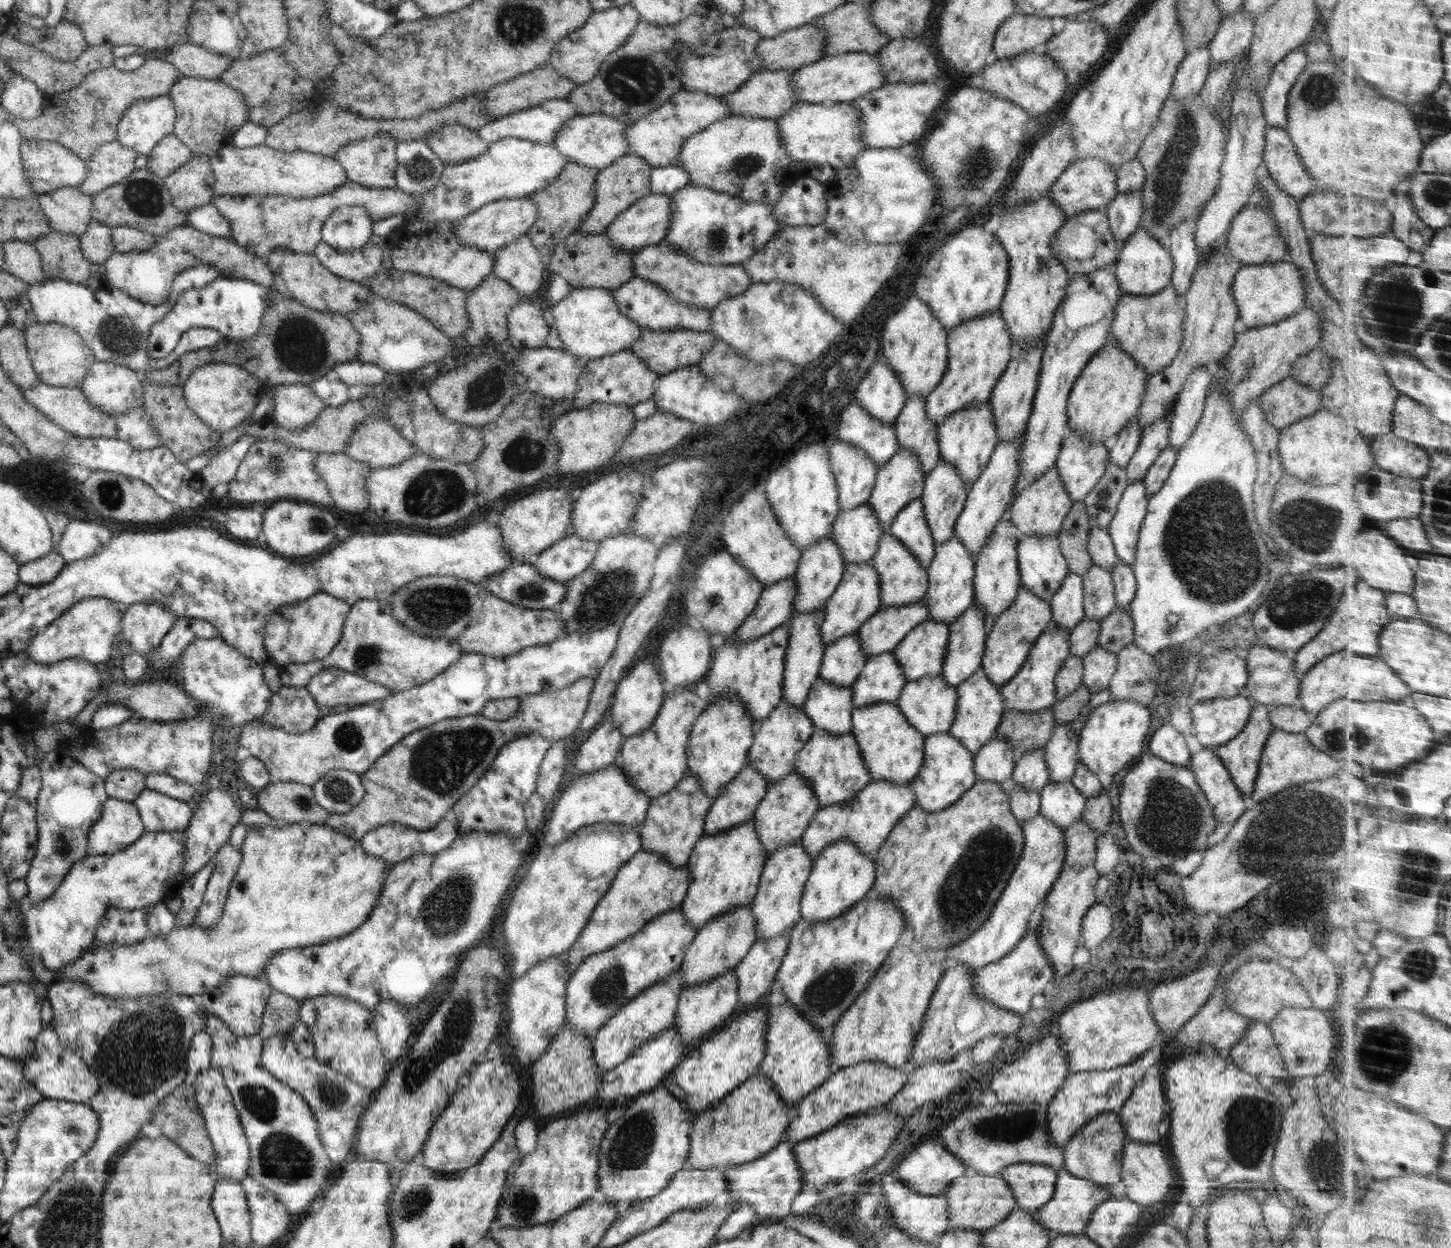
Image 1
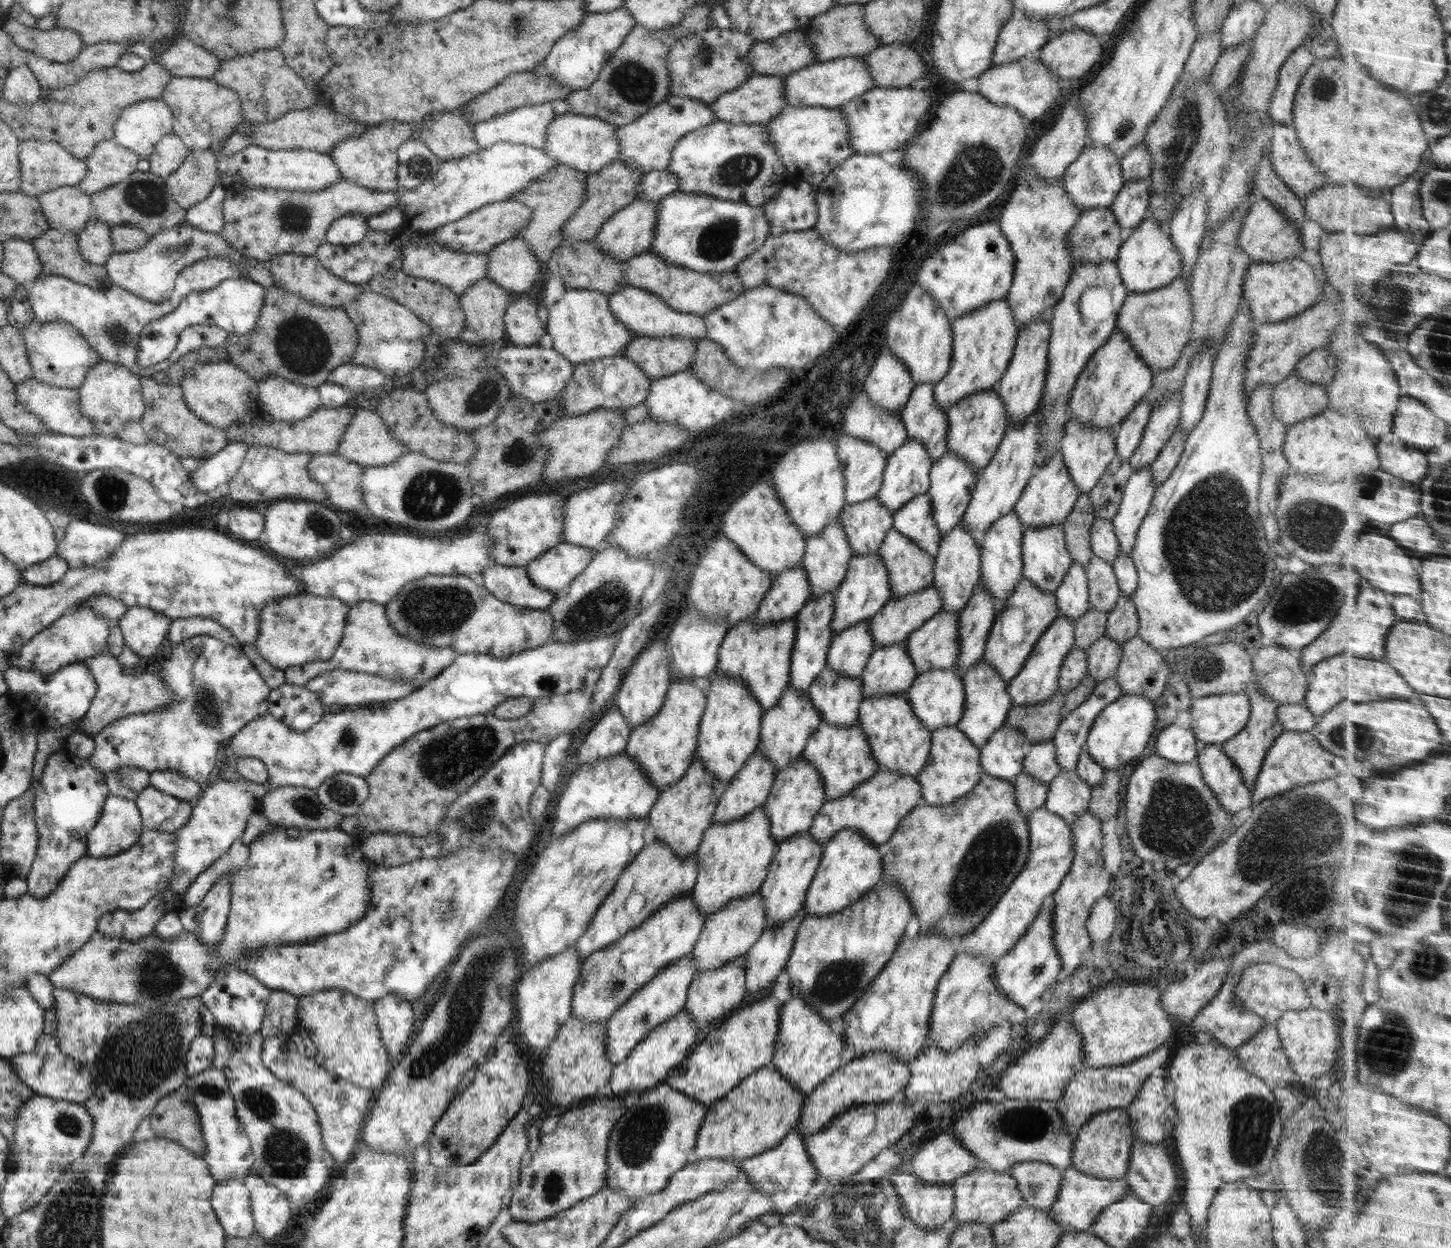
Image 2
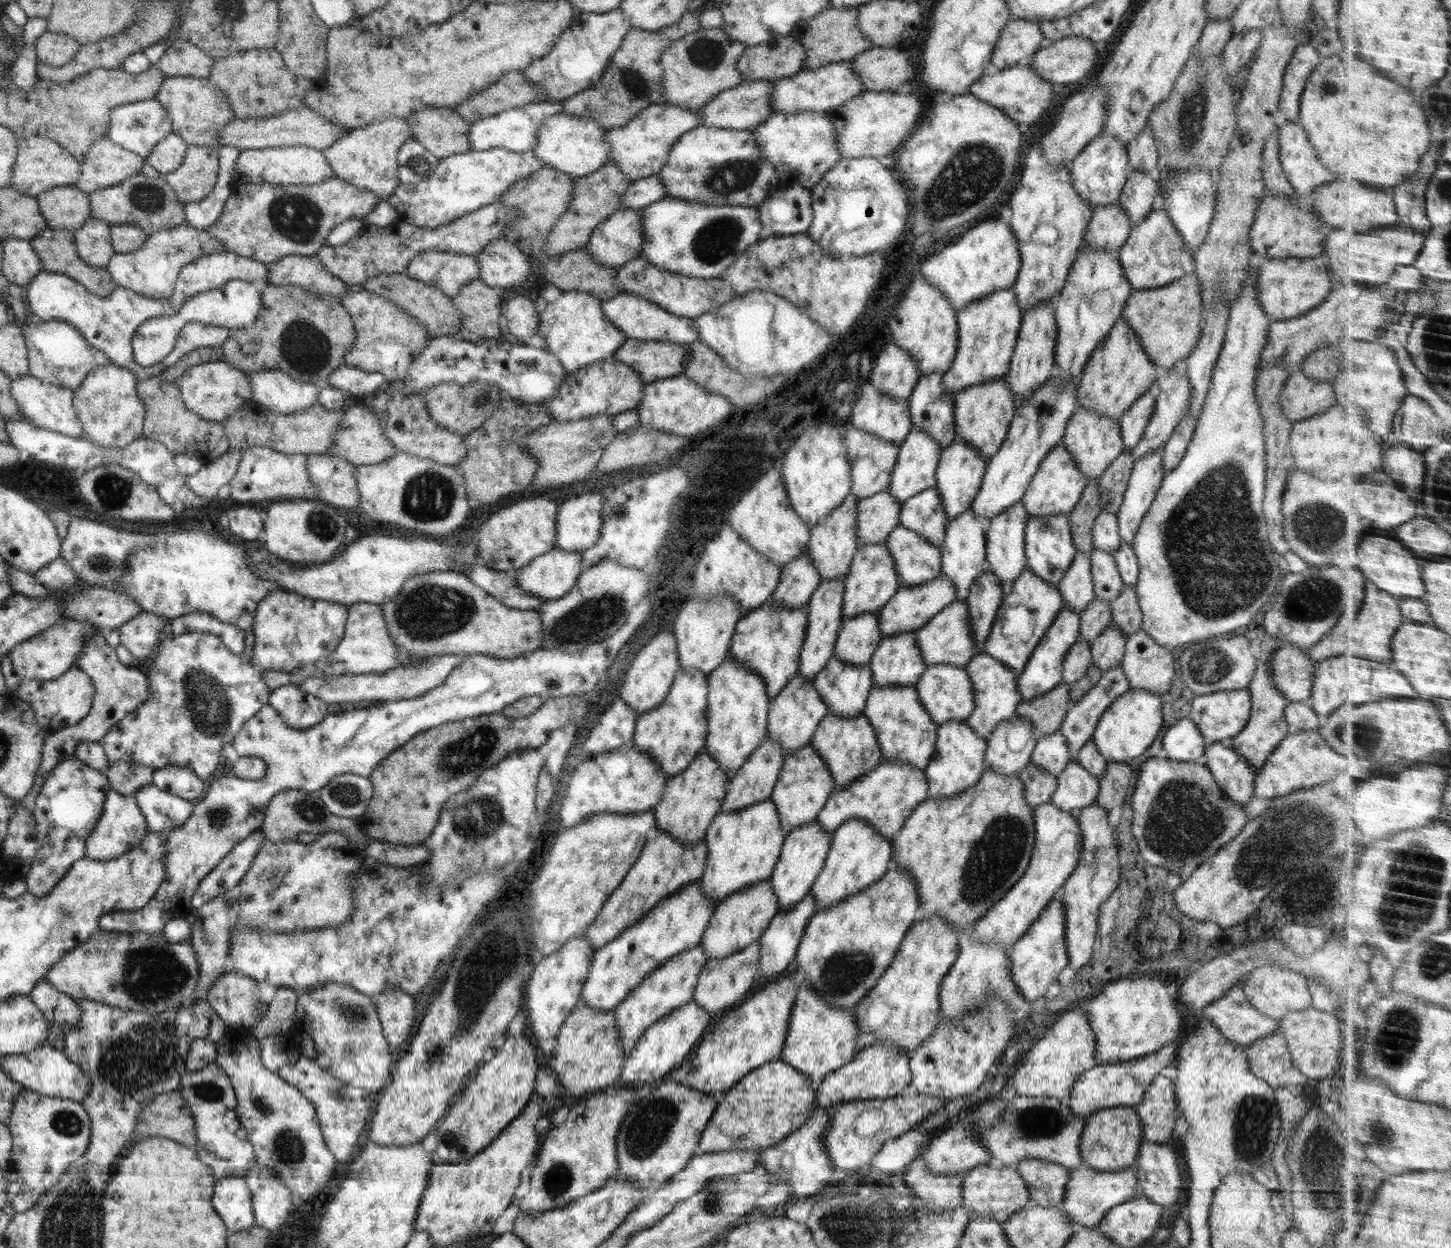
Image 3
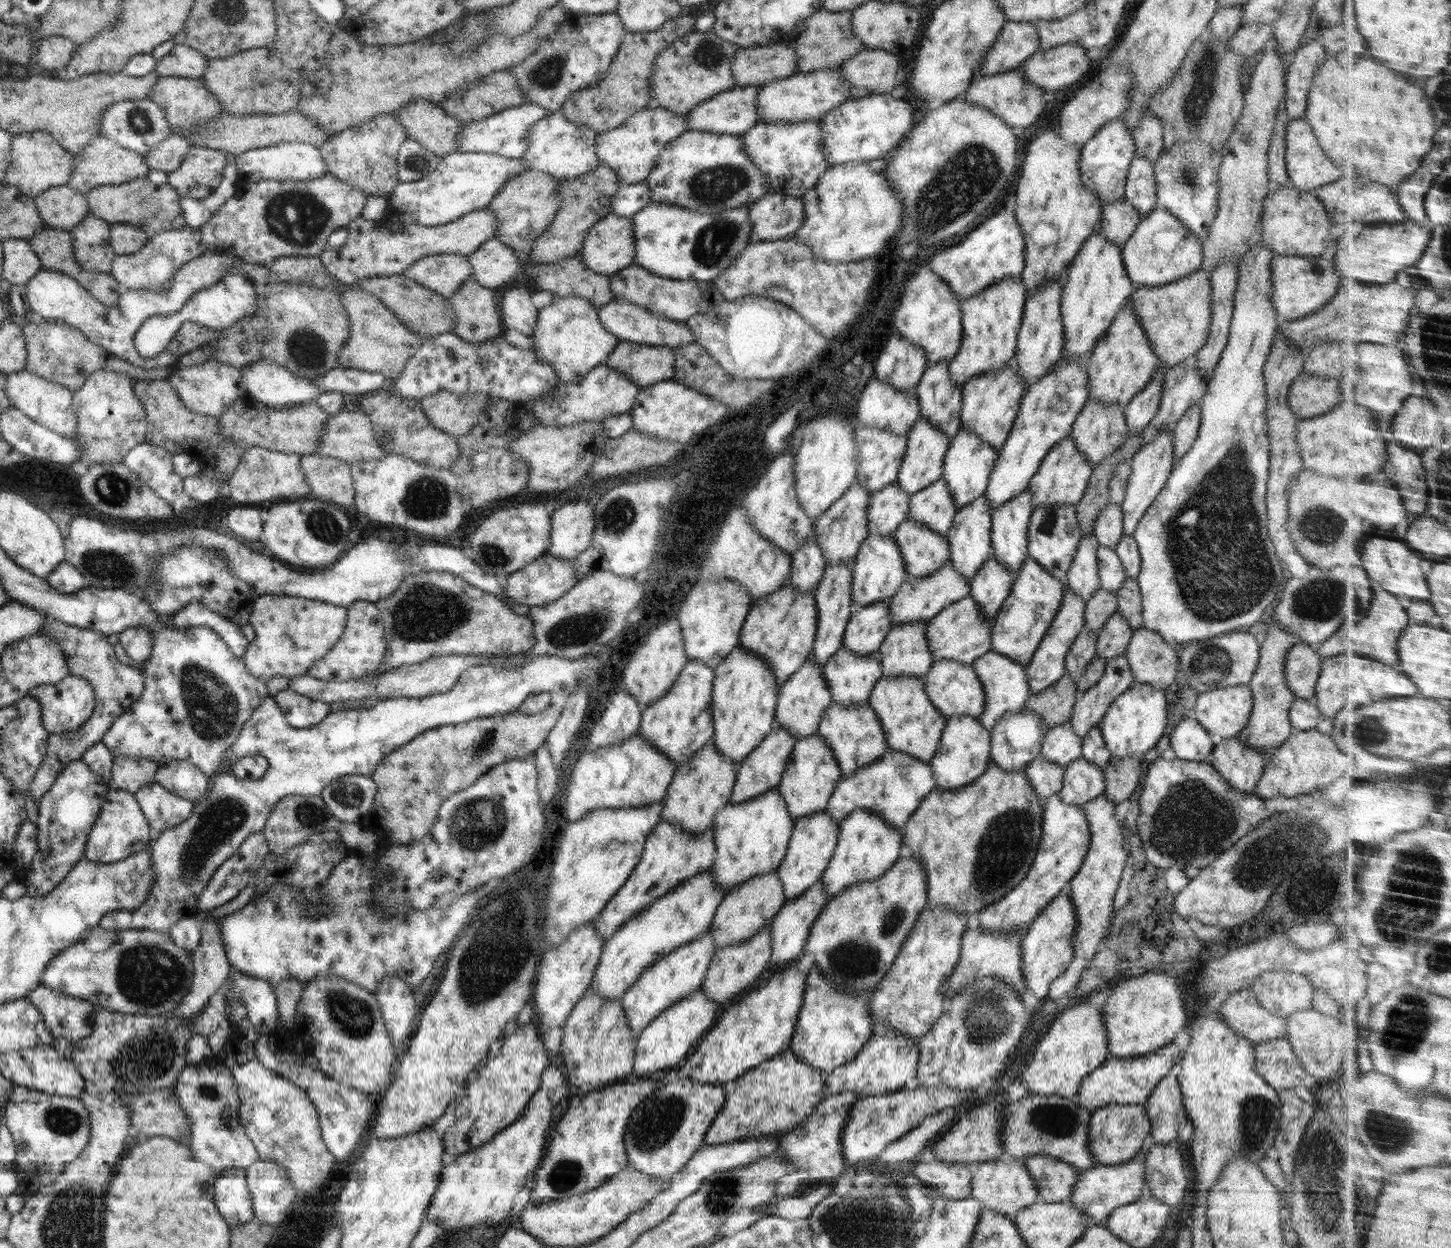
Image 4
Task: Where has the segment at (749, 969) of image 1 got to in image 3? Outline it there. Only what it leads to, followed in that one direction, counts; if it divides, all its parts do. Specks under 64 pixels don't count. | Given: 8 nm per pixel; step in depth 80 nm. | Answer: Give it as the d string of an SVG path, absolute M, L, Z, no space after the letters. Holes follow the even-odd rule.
M809 892L798 904L795 904L790 910L777 912L774 918L768 923L766 930L759 938L761 946L759 965L757 968L757 978L764 982L773 981L774 978L779 978L782 972L787 968L790 962L795 960L798 943L804 934L807 922L810 917L819 910L815 903L813 894Z

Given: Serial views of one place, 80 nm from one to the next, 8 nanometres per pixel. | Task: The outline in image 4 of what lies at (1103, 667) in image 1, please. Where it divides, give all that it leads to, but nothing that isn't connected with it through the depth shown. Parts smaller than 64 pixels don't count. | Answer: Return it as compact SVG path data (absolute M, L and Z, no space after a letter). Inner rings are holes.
M1114 613L1099 632L1096 641L1097 656L1110 661L1112 658L1125 654L1132 634L1128 621L1120 614Z

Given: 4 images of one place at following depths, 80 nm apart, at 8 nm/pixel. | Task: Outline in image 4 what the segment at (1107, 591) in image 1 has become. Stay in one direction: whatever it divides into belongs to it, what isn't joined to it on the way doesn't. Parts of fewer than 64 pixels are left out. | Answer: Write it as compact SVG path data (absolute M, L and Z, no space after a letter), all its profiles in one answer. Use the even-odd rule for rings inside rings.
M1099 546L1096 549L1096 555L1098 555L1100 587L1106 591L1117 593L1127 578L1120 557L1116 555L1115 549L1107 546Z

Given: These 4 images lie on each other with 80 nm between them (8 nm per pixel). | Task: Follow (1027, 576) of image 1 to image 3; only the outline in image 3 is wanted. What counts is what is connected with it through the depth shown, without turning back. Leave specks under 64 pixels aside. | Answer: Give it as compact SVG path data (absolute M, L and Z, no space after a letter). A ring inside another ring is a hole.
M1050 514L1048 516L1032 516L1025 528L1026 568L1036 577L1042 578L1050 585L1058 585L1072 565L1076 555L1076 547L1070 532L1068 514Z

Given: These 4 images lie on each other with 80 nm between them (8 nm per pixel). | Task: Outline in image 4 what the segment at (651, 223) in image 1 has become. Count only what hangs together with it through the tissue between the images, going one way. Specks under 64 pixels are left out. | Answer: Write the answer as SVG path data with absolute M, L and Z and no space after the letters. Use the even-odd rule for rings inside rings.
M610 214L588 231L579 254L596 274L610 276L635 262L635 234L630 218Z

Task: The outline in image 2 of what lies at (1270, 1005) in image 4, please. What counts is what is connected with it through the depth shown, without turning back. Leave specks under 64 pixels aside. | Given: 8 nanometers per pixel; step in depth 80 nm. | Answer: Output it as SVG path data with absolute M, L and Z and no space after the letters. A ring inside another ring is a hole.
M1259 962L1246 968L1236 983L1235 996L1243 1008L1251 1010L1268 1023L1275 1023L1286 1010L1304 1010L1311 1006L1311 1000L1302 979L1296 972L1274 963Z

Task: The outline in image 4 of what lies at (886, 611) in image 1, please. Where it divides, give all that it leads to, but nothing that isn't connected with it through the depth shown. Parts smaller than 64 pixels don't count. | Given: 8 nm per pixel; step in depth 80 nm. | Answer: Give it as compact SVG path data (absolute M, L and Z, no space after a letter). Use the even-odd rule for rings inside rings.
M950 562L928 577L908 576L890 601L889 611L892 614L892 625L930 622L945 606L970 596L970 590L972 590L972 580L962 577Z

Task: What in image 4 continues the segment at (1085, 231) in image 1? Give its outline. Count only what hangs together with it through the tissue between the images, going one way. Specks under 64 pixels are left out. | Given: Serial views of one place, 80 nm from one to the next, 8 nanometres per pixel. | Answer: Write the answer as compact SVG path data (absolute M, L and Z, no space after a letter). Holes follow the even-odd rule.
M1125 197L1112 203L1104 202L1101 211L1102 218L1097 229L1108 242L1122 248L1141 222L1138 211Z

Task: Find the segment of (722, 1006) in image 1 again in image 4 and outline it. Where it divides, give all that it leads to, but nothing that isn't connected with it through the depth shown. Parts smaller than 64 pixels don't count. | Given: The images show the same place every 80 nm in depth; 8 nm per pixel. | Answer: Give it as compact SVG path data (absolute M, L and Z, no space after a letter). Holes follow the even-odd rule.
M771 922L758 934L740 944L716 950L701 984L701 990L711 1000L719 1004L724 1004L728 1000L736 1001L758 980L758 976L766 974L767 964L771 957L770 924Z

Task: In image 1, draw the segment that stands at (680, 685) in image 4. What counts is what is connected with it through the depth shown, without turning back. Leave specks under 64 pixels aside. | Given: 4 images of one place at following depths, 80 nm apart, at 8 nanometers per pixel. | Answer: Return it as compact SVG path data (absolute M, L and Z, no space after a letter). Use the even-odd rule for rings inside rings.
M694 687L666 694L652 724L640 734L627 737L614 762L625 770L623 773L632 786L654 799L670 792L684 778L687 773L686 747L690 731L698 715L706 708L707 702L698 697Z

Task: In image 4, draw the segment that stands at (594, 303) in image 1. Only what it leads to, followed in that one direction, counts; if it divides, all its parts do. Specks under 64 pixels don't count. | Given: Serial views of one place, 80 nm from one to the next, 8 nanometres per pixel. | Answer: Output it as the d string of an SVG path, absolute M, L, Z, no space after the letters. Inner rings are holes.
M579 296L555 297L550 304L539 309L534 332L536 360L554 367L559 383L574 382L583 374L606 363L619 343L615 334L606 330L598 318L597 310L585 298Z

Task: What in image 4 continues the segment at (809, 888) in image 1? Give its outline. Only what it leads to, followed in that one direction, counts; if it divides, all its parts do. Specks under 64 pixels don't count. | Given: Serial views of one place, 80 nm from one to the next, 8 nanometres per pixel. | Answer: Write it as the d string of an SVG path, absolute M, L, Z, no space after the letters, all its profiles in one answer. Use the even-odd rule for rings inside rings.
M858 808L840 822L840 836L833 855L824 869L821 881L827 896L834 897L853 884L868 882L882 876L905 855L903 830L888 824L879 814Z

